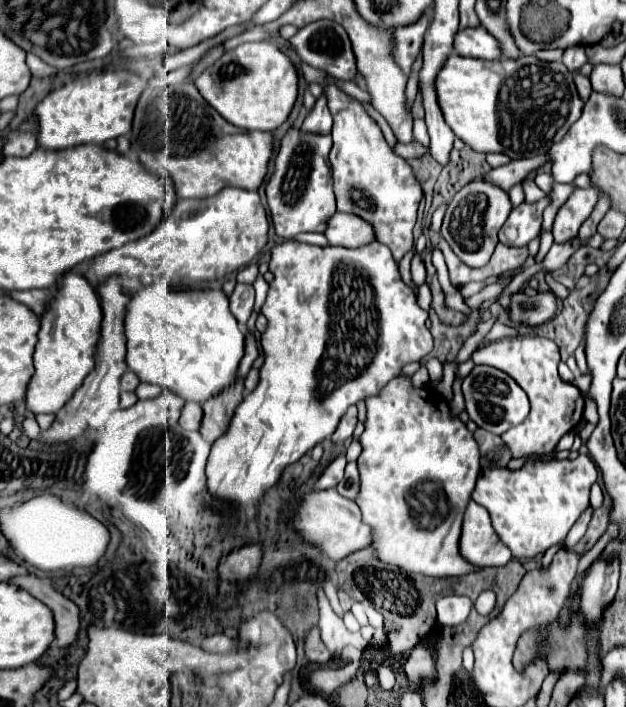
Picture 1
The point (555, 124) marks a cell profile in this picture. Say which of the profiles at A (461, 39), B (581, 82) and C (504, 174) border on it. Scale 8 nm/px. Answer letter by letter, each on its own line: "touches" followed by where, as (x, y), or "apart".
A: touches (475, 57)
B: touches (577, 91)
C: touches (529, 156)

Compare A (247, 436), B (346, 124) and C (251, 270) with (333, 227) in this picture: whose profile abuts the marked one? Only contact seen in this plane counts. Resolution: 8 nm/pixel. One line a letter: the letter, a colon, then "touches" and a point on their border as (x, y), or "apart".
A: touches (350, 247)
B: touches (361, 218)
C: apart

